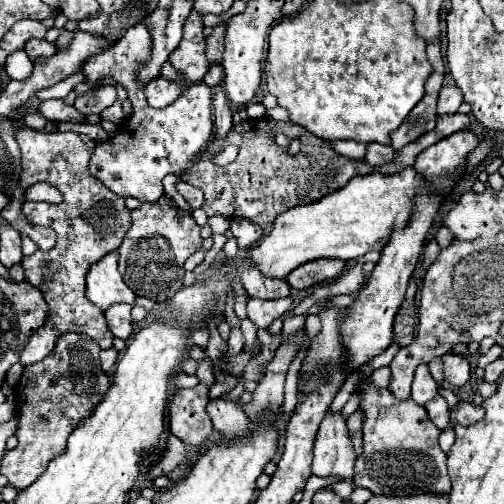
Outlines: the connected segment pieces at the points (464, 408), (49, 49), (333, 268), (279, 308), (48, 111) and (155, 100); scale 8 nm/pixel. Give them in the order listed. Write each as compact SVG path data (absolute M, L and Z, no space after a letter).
M457 403L457 405L451 409L449 427L455 427L455 423L459 423L459 425L477 423L477 421L483 417L483 413L485 413L485 411L481 411L477 405L471 405L471 403Z
M29 39L25 45L25 51L31 59L37 59L37 57L51 57L57 49L53 43L49 43L45 39Z
M313 261L309 265L301 265L301 269L293 269L285 279L293 289L311 289L317 283L337 279L345 269L345 261Z
M249 299L247 301L247 319L251 319L257 327L267 329L273 319L281 317L285 311L293 307L293 299L275 299L275 301L261 301L261 299Z
M49 99L43 101L39 111L49 119L49 121L73 121L73 123L81 123L85 117L73 107L67 105L63 99Z
M153 79L145 85L145 91L147 91L147 101L149 105L153 107L165 107L165 105L171 105L181 93L181 85L173 83L173 81L167 81L167 79Z

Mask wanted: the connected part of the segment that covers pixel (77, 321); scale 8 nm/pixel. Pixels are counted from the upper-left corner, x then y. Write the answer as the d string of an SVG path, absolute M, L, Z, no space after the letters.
M23 127L17 131L17 143L21 147L21 155L23 155L23 183L39 183L39 181L45 181L49 185L53 185L55 189L59 189L59 193L63 195L63 201L59 205L53 205L53 203L25 203L23 205L23 213L25 217L29 219L29 223L33 225L45 225L45 227L53 227L55 233L57 233L57 245L49 251L41 251L37 249L33 255L31 255L31 263L21 263L23 269L25 269L25 279L35 285L37 289L41 289L47 305L49 305L49 311L47 311L47 319L45 323L31 335L27 347L23 349L21 353L21 365L33 365L41 359L45 359L59 335L63 333L83 333L83 335L89 335L101 349L109 349L113 345L113 335L105 323L105 315L103 311L99 311L95 305L91 305L91 301L85 297L85 275L87 271L91 269L93 263L97 263L99 259L103 259L107 253L115 251L125 233L129 231L131 227L131 213L129 209L125 207L125 199L119 197L117 193L113 193L111 189L107 189L101 181L97 181L91 173L89 173L89 157L91 153L95 151L95 141L87 135L81 135L81 133L43 133L43 131L35 131L35 129L29 129L29 127Z

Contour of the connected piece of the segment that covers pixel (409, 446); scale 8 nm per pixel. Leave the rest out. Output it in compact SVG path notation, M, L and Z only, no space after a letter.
M363 363L359 369L357 393L361 395L359 411L363 413L363 455L355 461L355 485L369 489L373 495L413 495L413 493L449 493L451 479L447 475L447 455L439 449L441 431L429 421L427 411L413 399L399 401L389 389L369 383L373 367Z

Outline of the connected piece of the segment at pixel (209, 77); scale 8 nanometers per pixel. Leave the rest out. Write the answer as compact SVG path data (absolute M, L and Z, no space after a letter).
M211 65L209 71L205 73L203 81L205 81L209 87L217 87L217 85L221 85L221 81L223 81L223 69L221 69L221 65Z

